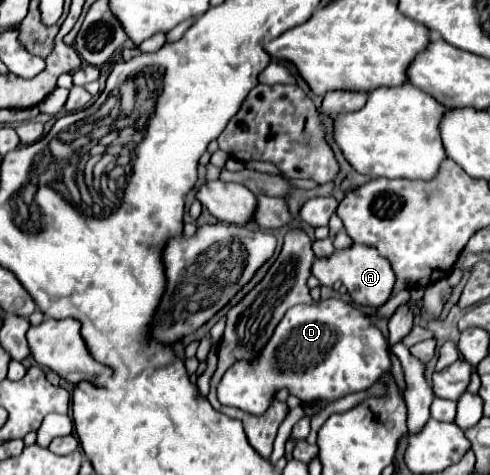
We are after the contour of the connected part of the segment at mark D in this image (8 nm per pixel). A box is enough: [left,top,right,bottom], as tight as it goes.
[217,297,389,415]

